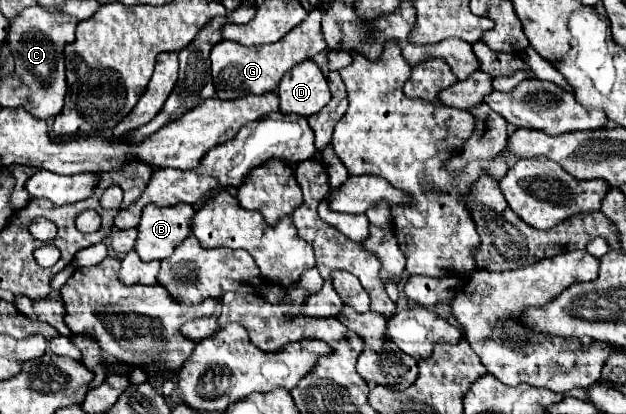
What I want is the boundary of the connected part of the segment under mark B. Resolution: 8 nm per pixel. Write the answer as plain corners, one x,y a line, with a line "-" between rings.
178,203
174,207
146,207
138,225
138,245
134,251
142,261
166,259
174,249
192,233
190,221
194,217
194,207

